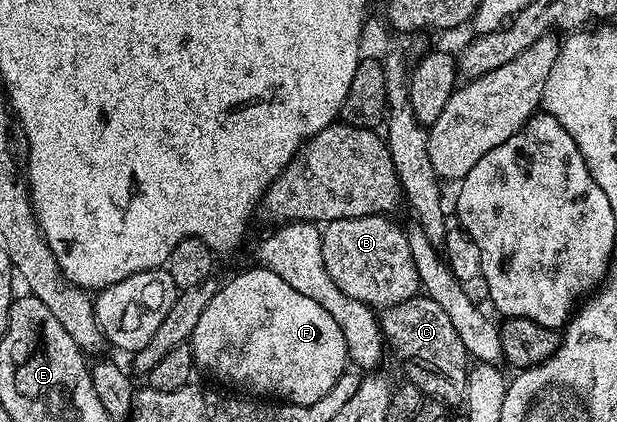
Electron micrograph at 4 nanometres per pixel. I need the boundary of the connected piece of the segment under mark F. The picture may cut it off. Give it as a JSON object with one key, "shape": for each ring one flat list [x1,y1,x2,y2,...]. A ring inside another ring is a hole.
{"shape":[[260,265,253,267,252,271,243,271,228,283,224,282,213,301,205,305,205,313,198,318,197,329,193,329,189,340,193,357,201,361,201,371,212,375,219,383,236,387,231,388,236,392,267,401,313,405,313,401,321,401,348,370,345,339,340,335,336,321,317,301,297,293,270,269]]}

